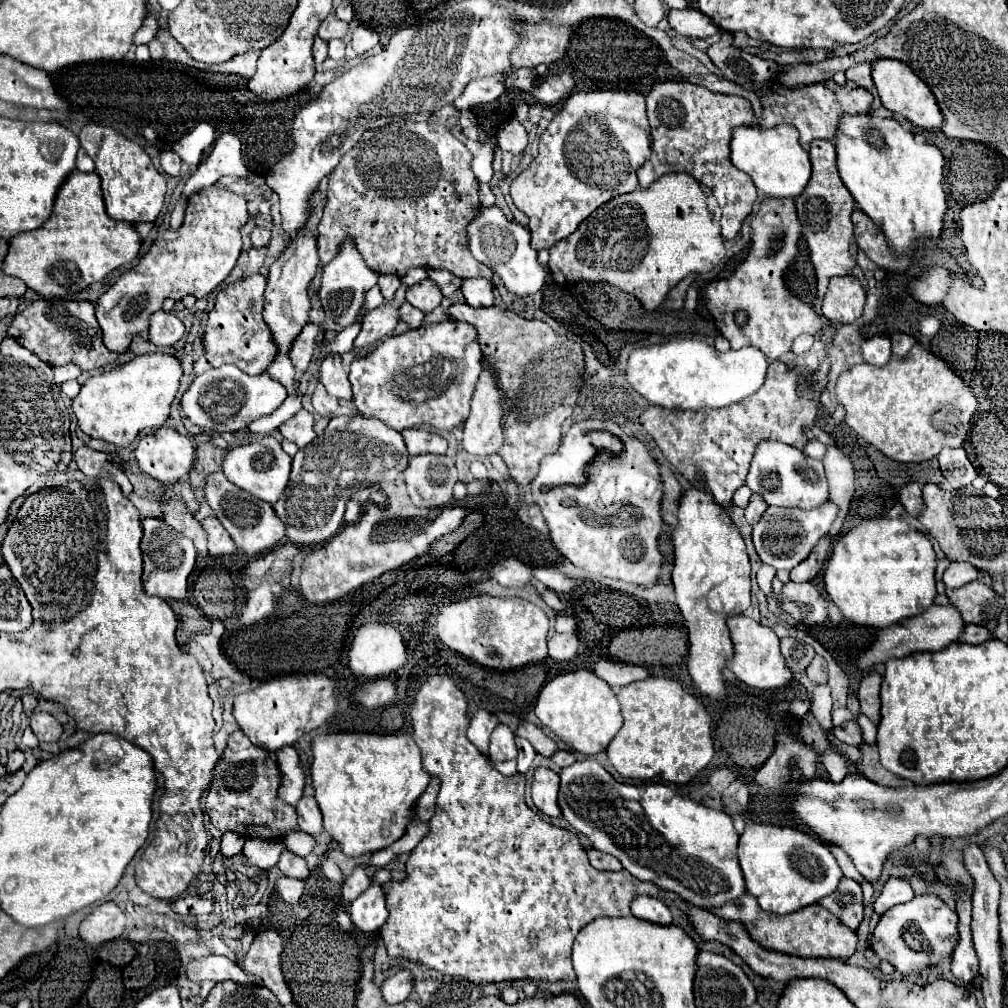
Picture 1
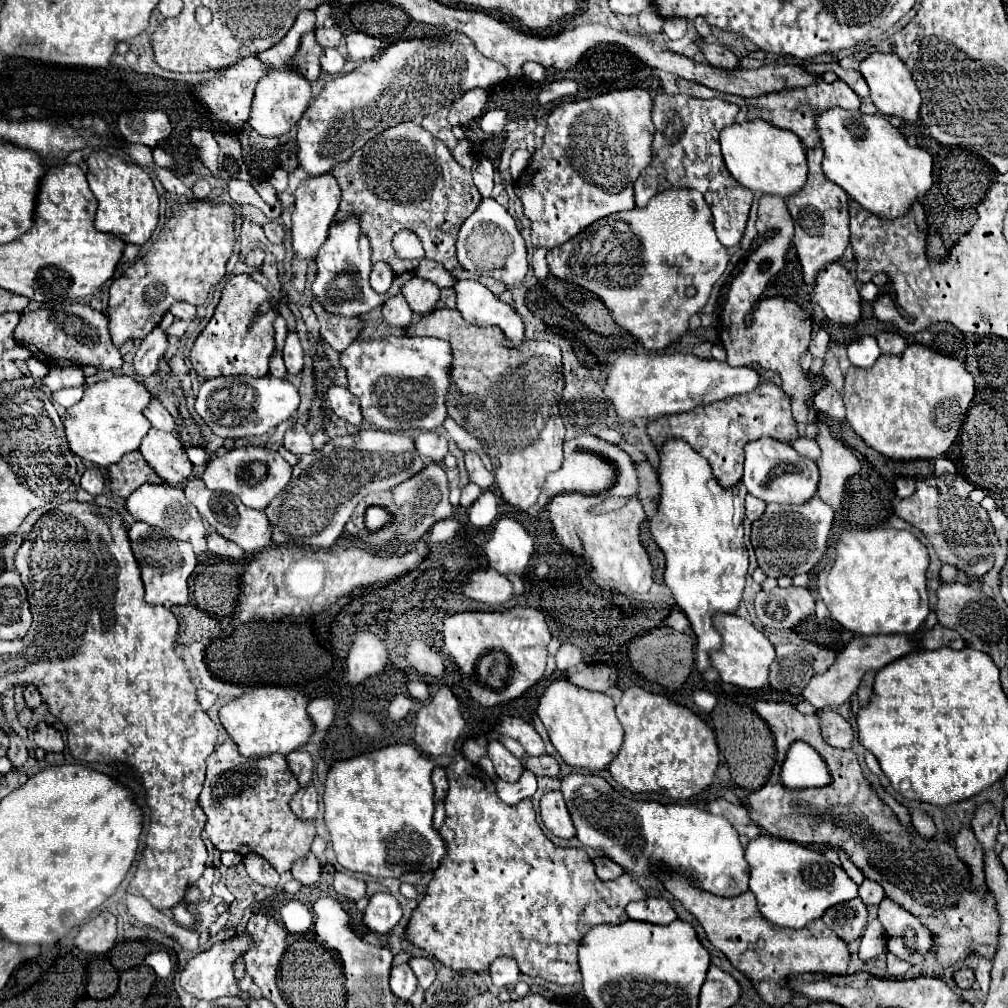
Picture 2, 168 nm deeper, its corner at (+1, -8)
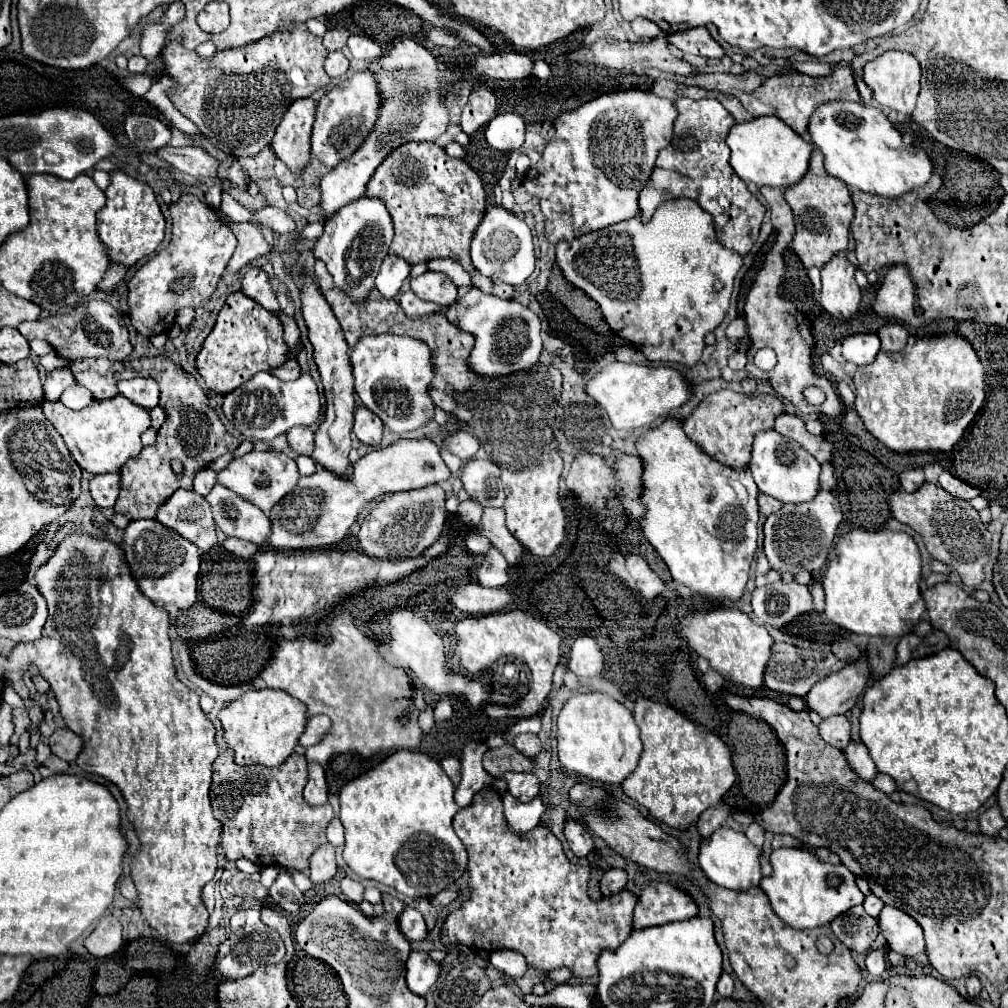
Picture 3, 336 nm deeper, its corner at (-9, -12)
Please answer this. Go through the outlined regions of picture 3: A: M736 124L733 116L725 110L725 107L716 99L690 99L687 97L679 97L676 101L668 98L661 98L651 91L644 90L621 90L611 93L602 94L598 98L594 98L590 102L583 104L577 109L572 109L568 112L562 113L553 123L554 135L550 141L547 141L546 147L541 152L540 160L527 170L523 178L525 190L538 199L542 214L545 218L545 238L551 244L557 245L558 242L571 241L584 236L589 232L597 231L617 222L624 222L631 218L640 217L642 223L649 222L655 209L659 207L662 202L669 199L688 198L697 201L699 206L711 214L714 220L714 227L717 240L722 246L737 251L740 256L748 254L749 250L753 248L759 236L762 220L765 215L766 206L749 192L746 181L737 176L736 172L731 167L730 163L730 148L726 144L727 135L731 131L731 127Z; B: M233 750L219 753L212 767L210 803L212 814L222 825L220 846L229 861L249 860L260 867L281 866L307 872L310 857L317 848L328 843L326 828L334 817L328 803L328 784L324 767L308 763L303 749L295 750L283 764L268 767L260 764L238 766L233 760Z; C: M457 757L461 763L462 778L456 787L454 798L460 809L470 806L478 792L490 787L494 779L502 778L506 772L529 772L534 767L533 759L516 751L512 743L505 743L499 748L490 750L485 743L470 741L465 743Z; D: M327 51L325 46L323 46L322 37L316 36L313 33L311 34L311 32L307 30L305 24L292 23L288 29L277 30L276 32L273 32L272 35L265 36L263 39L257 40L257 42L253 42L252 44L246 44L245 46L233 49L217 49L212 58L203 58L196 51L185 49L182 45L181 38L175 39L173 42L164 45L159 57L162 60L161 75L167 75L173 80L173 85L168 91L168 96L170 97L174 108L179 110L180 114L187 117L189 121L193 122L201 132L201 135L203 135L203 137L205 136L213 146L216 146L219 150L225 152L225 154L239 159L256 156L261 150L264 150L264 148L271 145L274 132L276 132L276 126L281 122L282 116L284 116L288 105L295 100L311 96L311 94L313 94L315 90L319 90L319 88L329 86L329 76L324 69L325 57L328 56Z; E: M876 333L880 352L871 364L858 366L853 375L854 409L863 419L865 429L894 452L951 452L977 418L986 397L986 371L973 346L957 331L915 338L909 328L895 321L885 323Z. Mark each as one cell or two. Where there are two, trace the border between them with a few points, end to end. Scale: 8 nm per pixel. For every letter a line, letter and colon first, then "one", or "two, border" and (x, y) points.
A: two, border (675, 101), (677, 115), (670, 142), (656, 155), (652, 171), (638, 193), (640, 216)
B: two, border (307, 762), (307, 778), (303, 786), (302, 796), (311, 805), (327, 803)
C: two, border (487, 748), (484, 751), (481, 762), (484, 769), (494, 778)
D: one
E: two, border (911, 333), (901, 349), (897, 351), (880, 349)

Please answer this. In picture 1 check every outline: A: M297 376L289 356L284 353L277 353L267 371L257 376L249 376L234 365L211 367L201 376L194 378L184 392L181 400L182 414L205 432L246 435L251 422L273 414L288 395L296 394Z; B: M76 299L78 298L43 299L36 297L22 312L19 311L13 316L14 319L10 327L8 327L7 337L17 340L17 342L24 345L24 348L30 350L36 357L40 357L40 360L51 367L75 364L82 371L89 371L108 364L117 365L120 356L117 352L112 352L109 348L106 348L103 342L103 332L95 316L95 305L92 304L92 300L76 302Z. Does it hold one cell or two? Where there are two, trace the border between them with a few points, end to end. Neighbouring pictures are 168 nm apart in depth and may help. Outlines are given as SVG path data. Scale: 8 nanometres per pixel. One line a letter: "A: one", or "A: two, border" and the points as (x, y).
A: two, border (267, 370), (285, 388), (288, 394)
B: one

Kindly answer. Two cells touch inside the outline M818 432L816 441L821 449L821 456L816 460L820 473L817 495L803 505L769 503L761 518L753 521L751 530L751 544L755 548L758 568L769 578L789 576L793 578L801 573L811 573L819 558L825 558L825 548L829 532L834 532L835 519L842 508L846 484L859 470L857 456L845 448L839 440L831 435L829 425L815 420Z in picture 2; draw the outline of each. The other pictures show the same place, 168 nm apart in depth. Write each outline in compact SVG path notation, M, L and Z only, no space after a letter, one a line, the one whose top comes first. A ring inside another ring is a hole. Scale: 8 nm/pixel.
M817 419L815 425L818 428L816 441L821 449L821 456L816 460L820 473L817 496L838 513L842 508L846 484L855 470L859 470L858 455L833 438L827 423Z
M819 496L803 505L769 503L761 518L753 521L751 544L755 548L758 568L769 578L789 576L793 578L801 573L811 573L819 558L825 558L825 548L829 532L834 532L837 513L825 504Z

